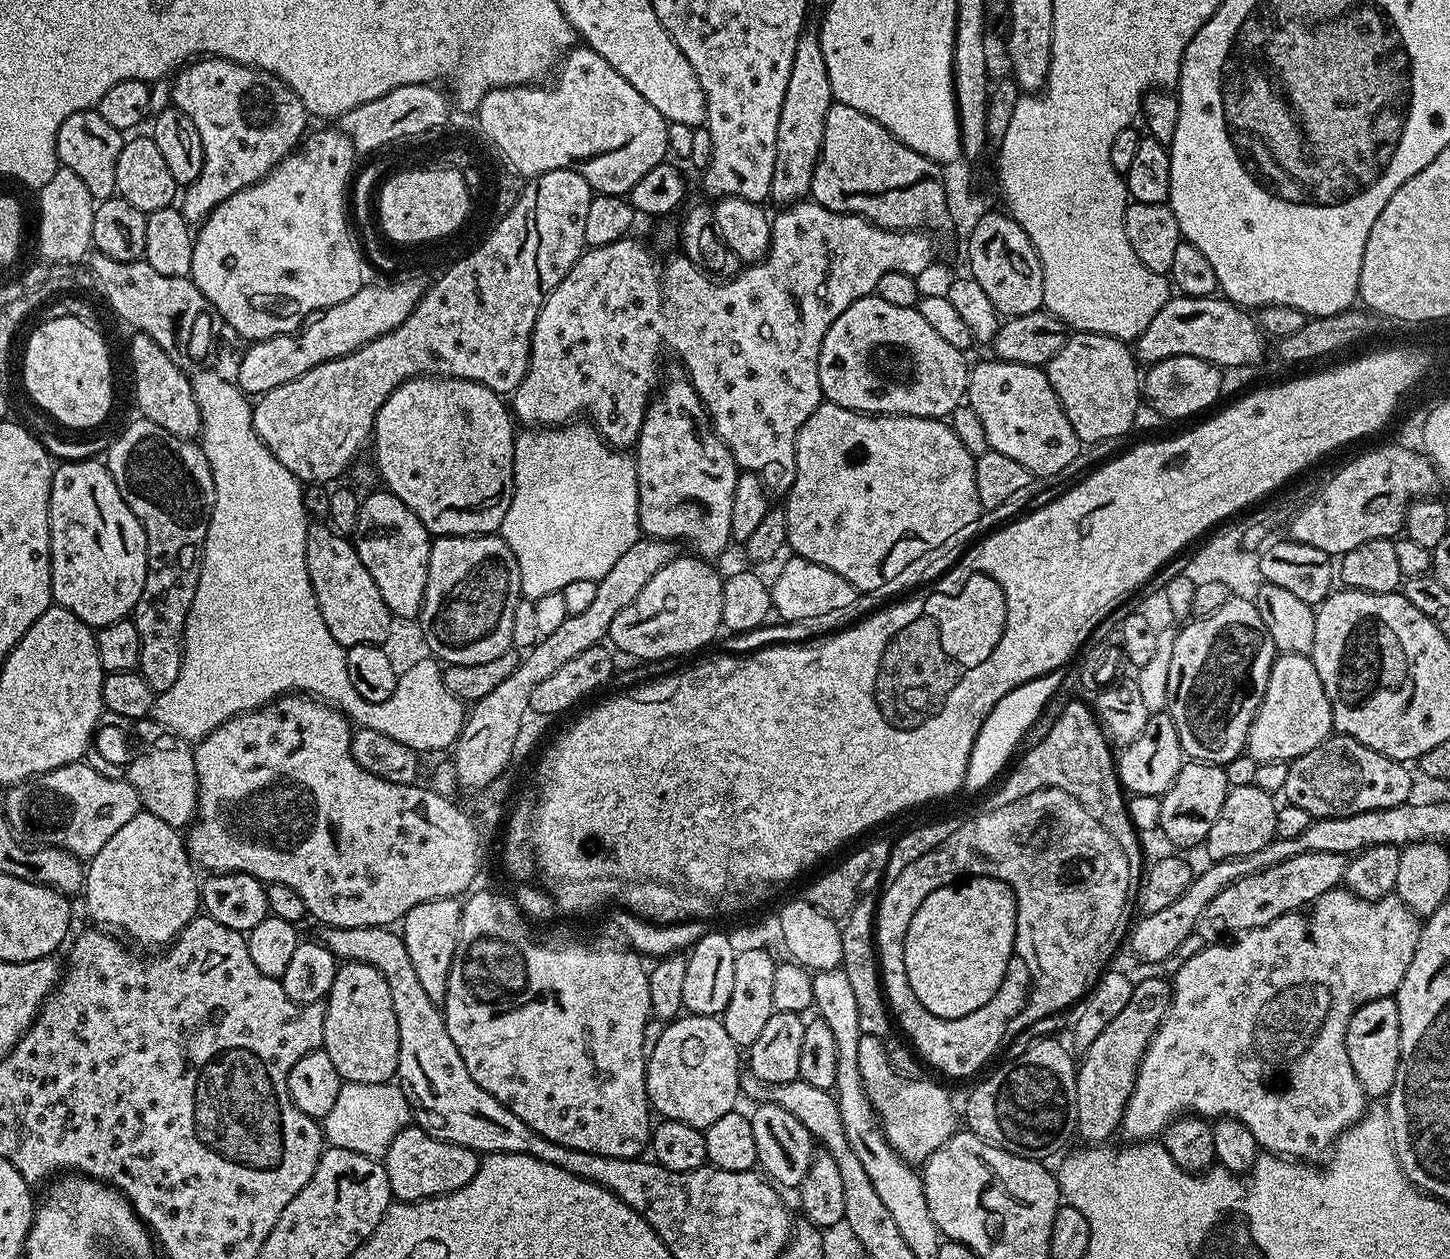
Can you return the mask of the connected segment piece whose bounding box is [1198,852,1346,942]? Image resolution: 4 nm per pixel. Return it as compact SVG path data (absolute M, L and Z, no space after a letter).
M1307 852L1286 858L1286 862L1278 862L1261 872L1238 878L1226 886L1210 902L1210 906L1206 906L1206 910L1202 910L1198 933L1204 942L1216 942L1227 937L1224 936L1227 932L1243 934L1252 928L1266 926L1266 922L1274 922L1274 918L1282 918L1282 914L1303 909L1343 881L1345 863L1345 857L1338 854Z

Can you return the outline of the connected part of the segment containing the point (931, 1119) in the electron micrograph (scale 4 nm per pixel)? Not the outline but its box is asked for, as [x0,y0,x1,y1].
[858,1035,958,1166]

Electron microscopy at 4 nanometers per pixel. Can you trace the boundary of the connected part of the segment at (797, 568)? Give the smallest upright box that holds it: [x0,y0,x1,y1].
[771,554,858,620]

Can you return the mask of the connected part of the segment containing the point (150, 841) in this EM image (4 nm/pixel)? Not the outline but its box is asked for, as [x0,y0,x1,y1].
[82,810,201,949]

